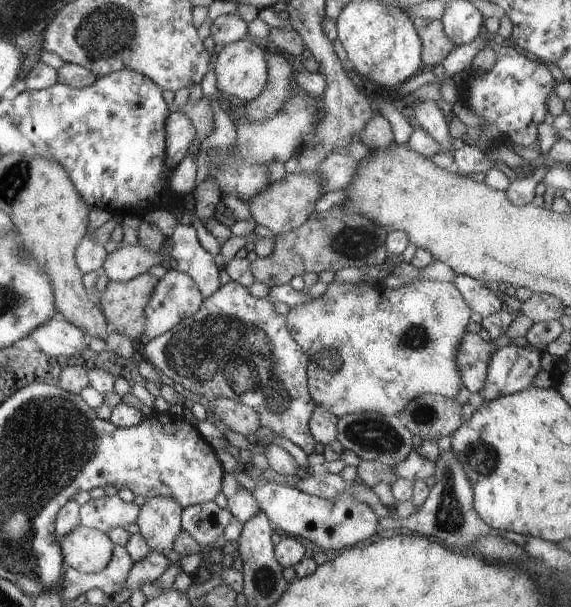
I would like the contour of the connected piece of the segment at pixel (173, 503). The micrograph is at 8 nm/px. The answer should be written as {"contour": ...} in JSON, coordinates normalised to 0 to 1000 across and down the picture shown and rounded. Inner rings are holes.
{"contour":[[[271,817],[243,825],[245,843],[238,858],[245,880],[273,909],[301,904],[306,886],[319,876],[322,835],[301,819]]]}

